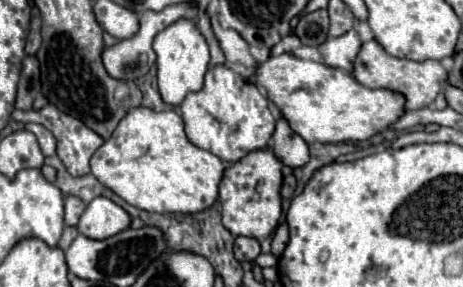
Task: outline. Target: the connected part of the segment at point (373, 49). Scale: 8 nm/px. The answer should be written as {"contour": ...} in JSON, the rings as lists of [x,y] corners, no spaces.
{"contour":[[[364,42],[358,56],[354,58],[354,78],[366,86],[366,88],[390,88],[406,96],[406,110],[420,110],[434,102],[436,94],[442,90],[442,84],[446,80],[446,70],[439,60],[408,60],[408,58],[396,58],[384,52],[384,48],[376,42]]]}

